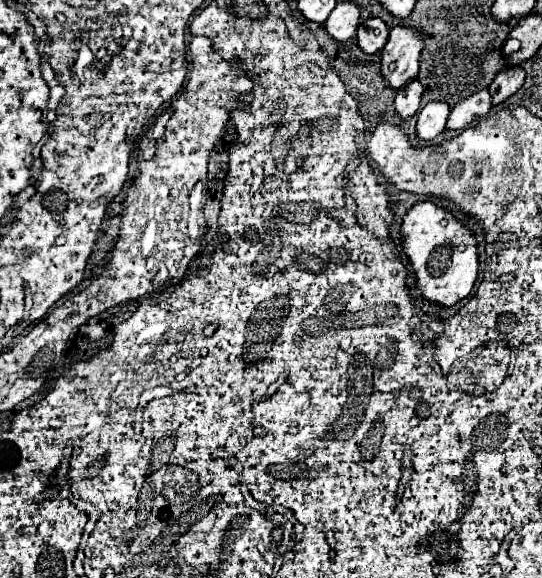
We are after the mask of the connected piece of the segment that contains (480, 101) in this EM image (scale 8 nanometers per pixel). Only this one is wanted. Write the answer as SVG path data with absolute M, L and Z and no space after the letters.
M484 89L484 91L478 91L474 95L470 95L468 99L456 103L456 107L448 115L446 131L466 129L468 125L472 125L474 121L478 121L480 117L488 115L488 111L492 109L490 101L492 101L492 97L490 97L488 89Z

